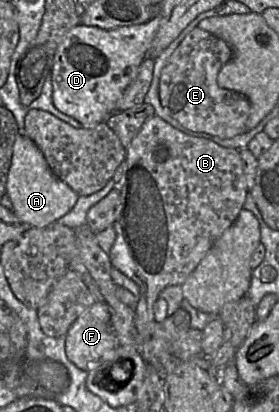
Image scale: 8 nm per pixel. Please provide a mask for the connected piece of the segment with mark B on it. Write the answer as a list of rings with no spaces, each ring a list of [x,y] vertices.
[[[155,114],[126,148],[125,162],[125,174],[116,184],[120,200],[113,223],[116,238],[109,257],[112,266],[133,280],[139,288],[135,326],[144,340],[150,340],[158,324],[153,307],[159,293],[168,286],[185,282],[216,240],[235,222],[249,190],[238,149],[189,136]]]

